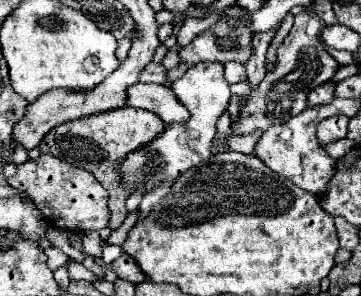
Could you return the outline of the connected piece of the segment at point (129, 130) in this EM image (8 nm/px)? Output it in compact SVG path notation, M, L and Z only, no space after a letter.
M120 107L120 109L110 109L104 113L80 117L76 121L68 121L68 123L54 127L48 135L44 135L38 149L40 153L50 153L70 165L76 165L80 169L94 173L94 177L108 191L108 209L110 209L108 227L114 231L122 225L122 221L128 215L126 205L124 205L128 191L124 191L124 187L120 185L118 161L124 155L128 155L132 149L146 145L152 137L156 137L156 133L160 133L160 129L164 129L164 121L160 121L160 117L156 117L154 113L146 109Z

